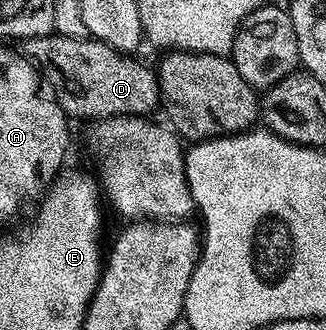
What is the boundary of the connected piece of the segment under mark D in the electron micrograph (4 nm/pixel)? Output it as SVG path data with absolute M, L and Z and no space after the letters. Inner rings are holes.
M56 33L26 39L23 47L25 58L35 64L52 98L65 110L70 120L96 121L110 119L113 115L145 117L153 113L149 111L156 107L158 110L161 90L157 72L152 66L148 67L147 64L133 59L137 57L132 54L116 51L92 37L76 39Z

